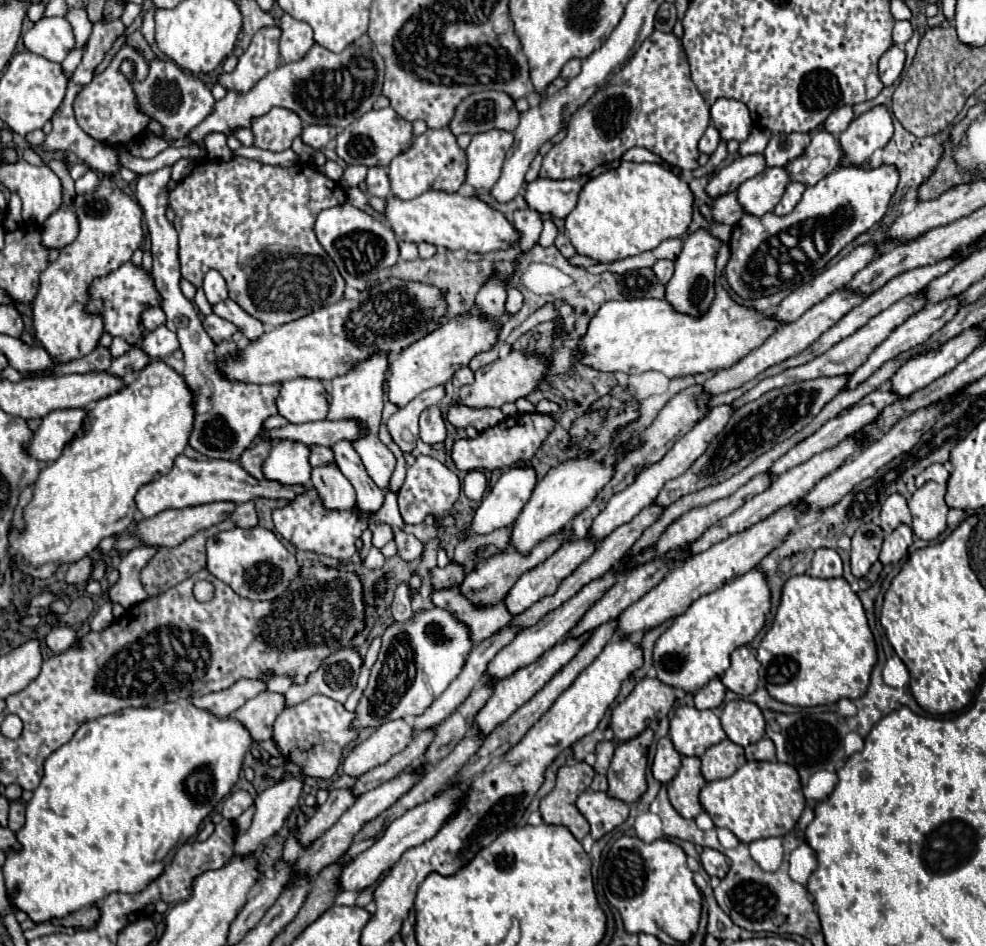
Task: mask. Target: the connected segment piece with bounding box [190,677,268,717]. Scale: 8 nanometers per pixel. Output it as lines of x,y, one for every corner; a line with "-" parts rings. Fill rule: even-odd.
264,677
262,681
238,681
224,691
194,697
194,699
190,699
190,703
198,709
210,711
216,717
228,717
234,709
242,707
248,699
262,693
266,689
266,681
268,681
268,677

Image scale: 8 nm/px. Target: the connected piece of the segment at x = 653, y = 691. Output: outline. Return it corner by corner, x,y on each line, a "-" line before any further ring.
642,679
636,683
636,687
632,689
632,693
618,703
612,709
612,719
610,719
610,729
614,731
614,745
622,745
634,737
638,737
652,719
664,719
668,715
668,711
672,709
676,697
674,697
674,689
670,689
670,685
662,685
658,679

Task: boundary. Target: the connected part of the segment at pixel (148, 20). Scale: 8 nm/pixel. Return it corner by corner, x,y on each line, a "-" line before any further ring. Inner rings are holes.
148,9
142,17
142,25
140,25
140,31
144,35
144,39
152,45
154,43
154,9

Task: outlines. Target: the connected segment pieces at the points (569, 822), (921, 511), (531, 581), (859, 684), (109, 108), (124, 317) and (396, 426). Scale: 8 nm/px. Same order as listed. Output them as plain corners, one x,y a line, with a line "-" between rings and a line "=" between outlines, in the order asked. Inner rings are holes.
580,761
572,767
564,765
558,771
556,787
540,801
542,819
548,825
564,825
570,833
582,841
590,833
590,825
584,815
576,809
576,799
584,793
592,783
594,771
588,763
=
934,481
924,483
908,501
912,513
912,531
924,541
934,541
946,529
948,505
944,503
946,487
=
582,539
582,541
568,541
568,543
564,543
552,557
548,557
542,565
534,567
530,573
524,573
524,575
514,583
514,587
508,591
508,595
506,595
506,599
504,599
504,605
506,605
508,613
510,613
510,615
518,615
518,613
530,609
530,607
532,607
534,603
538,603
540,599
554,595
554,593
558,591
558,585
560,585
570,573
574,573
574,569
578,569
578,565
582,565
582,563
594,553
594,547
596,547
596,545
590,543
588,539
=
794,575
784,583
772,627
758,647
758,661
762,665
760,685
766,687
770,697
796,707
832,705
844,697
858,699
868,689
870,671
876,659
876,643
868,627
862,603
844,577
818,579
812,575
=
122,47
116,57
112,59
112,63
106,67
104,73
96,75
92,79
90,85
86,85
76,101
74,101
74,115
78,125
96,141
102,141
106,145
120,145
126,143
130,139
136,139
138,135
144,133
146,125
150,123
150,119
146,115
142,115
136,105
134,105
134,91
132,91
132,81
142,81
148,73
148,63
144,61
144,57
134,49
134,47
-
124,61
132,61
134,65
134,75
132,79
128,79
122,71
120,65
=
132,263
122,265
120,269
116,269
114,273
94,281
94,285
90,287
90,301
88,301
88,309
94,313
100,313
104,317
104,329
116,337
124,337
130,345
140,341
140,315
146,307
158,307
160,305
160,295
154,289
154,281
150,275
146,275
142,269
134,267
=
444,387
438,389
428,389
426,393
420,393
414,401
410,401
410,405
398,409
388,421
388,433
392,437
392,441
402,449
402,453
412,453
416,449
416,441
418,441
418,419
420,413
430,407
436,405
438,401
442,401
444,397

